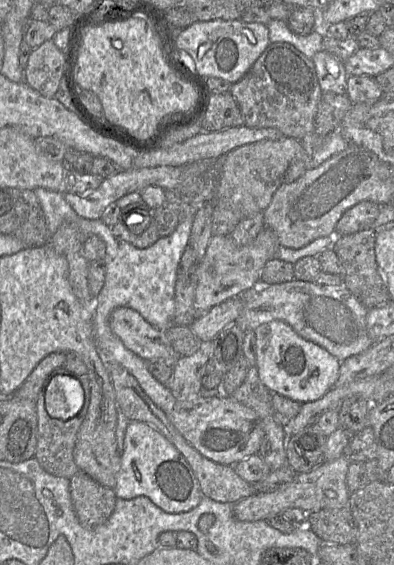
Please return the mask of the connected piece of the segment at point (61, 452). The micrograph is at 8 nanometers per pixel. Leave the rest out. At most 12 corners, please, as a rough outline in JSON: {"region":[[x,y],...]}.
{"region":[[87,375],[72,376],[84,391],[73,418],[51,418],[44,386],[36,400],[35,458],[49,474],[70,479],[80,426],[88,411]]}

